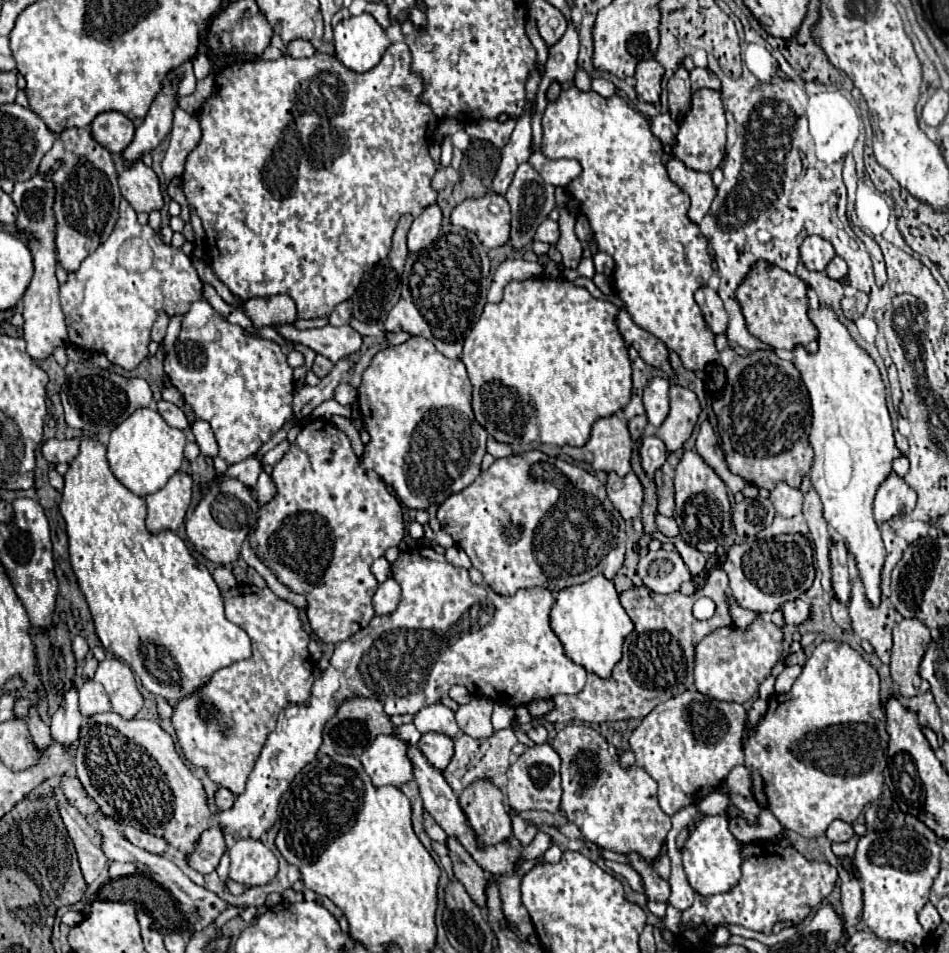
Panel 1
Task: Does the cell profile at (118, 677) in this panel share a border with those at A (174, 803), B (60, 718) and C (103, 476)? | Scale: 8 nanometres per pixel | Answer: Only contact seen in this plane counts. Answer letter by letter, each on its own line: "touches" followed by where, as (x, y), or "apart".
A: touches (122, 716)
B: apart
C: touches (124, 662)

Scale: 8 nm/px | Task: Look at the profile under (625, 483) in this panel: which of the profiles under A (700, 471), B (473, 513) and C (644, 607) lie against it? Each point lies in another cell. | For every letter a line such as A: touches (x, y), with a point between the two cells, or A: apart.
A: apart
B: touches (613, 506)
C: apart

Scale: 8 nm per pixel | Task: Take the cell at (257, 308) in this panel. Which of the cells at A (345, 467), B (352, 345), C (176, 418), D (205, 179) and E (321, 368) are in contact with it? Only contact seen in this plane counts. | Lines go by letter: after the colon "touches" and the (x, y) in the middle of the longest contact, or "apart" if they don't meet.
A: apart
B: touches (282, 323)
C: apart
D: touches (277, 294)
E: apart

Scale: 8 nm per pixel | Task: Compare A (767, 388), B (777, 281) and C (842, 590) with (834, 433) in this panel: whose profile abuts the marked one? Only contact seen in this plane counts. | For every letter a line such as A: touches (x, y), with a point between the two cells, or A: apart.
A: touches (811, 414)
B: touches (816, 336)
C: touches (846, 548)

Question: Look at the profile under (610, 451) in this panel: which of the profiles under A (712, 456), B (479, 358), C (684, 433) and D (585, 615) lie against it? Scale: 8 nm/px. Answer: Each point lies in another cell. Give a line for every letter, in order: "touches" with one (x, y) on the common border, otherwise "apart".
A: apart
B: touches (591, 428)
C: apart
D: apart

